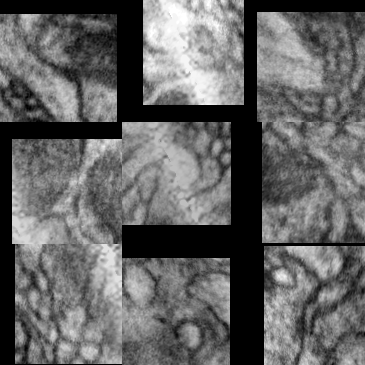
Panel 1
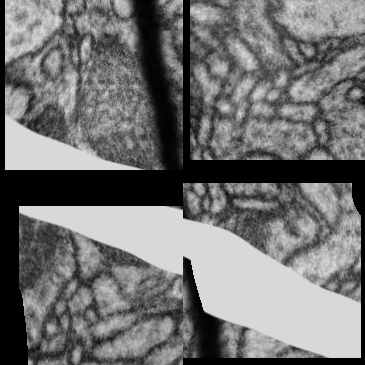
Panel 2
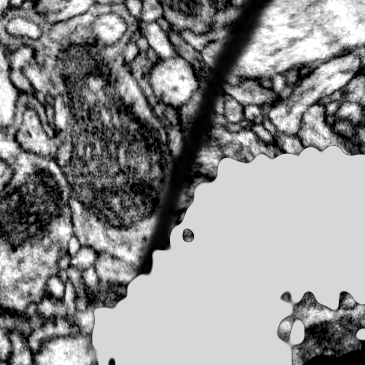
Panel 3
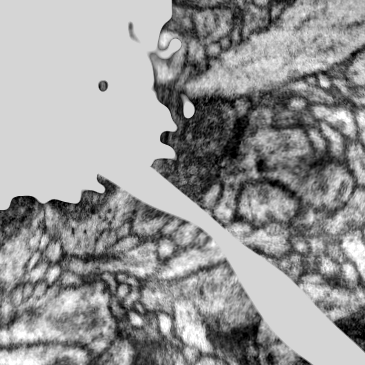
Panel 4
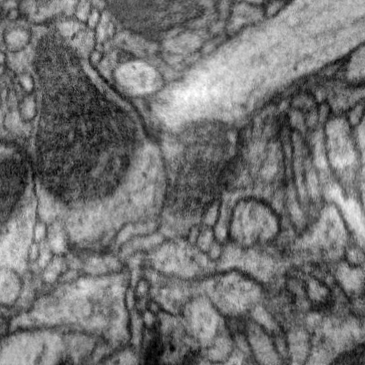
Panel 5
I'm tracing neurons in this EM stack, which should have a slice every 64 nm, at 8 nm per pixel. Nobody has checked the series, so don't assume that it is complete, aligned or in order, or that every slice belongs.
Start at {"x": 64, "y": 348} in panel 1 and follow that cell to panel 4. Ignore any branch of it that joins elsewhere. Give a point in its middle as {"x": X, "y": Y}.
{"x": 183, "y": 234}

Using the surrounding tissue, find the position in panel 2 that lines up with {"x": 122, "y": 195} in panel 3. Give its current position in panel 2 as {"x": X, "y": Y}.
{"x": 131, "y": 124}

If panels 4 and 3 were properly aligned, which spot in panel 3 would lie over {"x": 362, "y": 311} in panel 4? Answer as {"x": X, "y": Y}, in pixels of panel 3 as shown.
{"x": 341, "y": 321}

